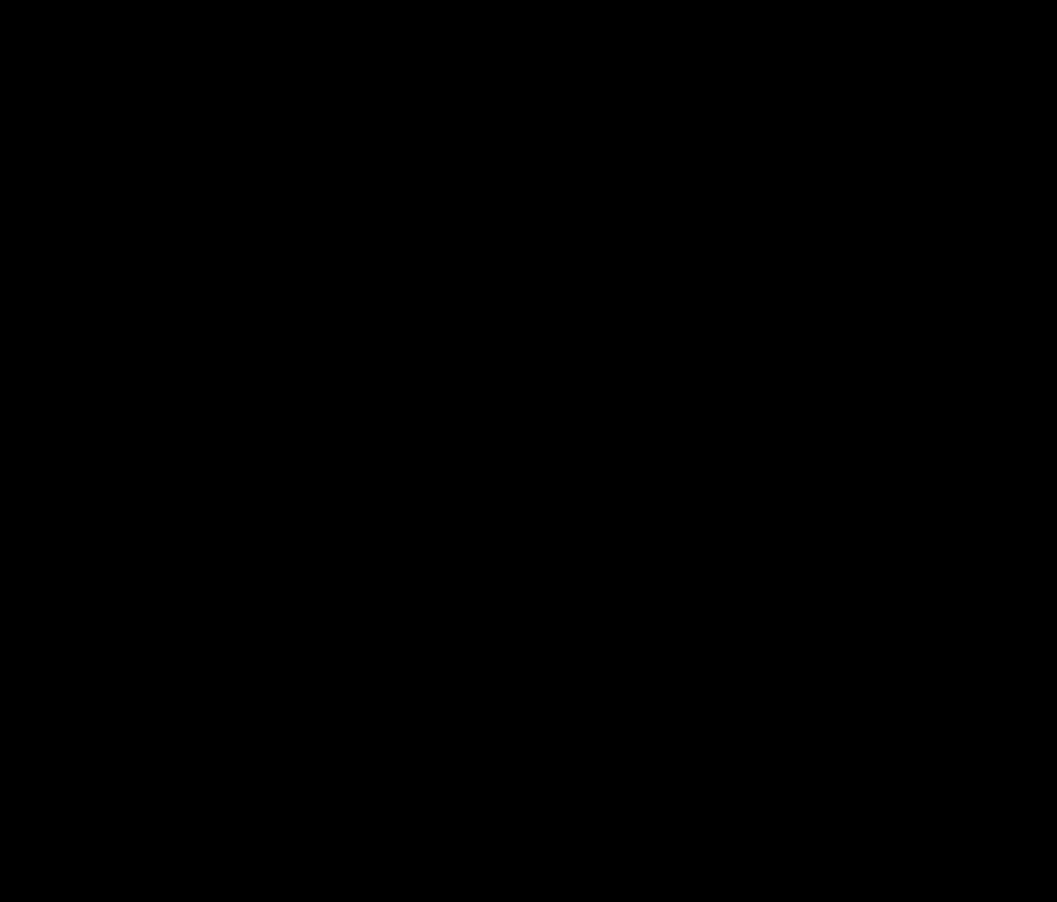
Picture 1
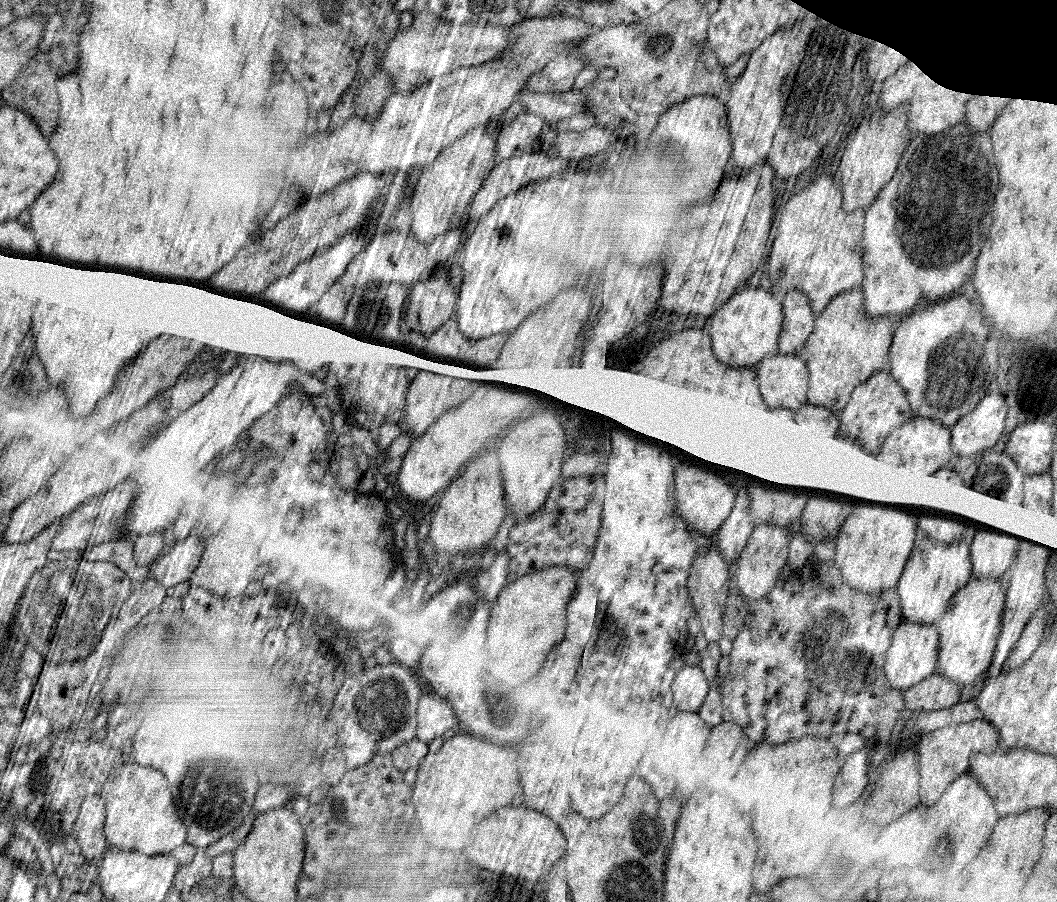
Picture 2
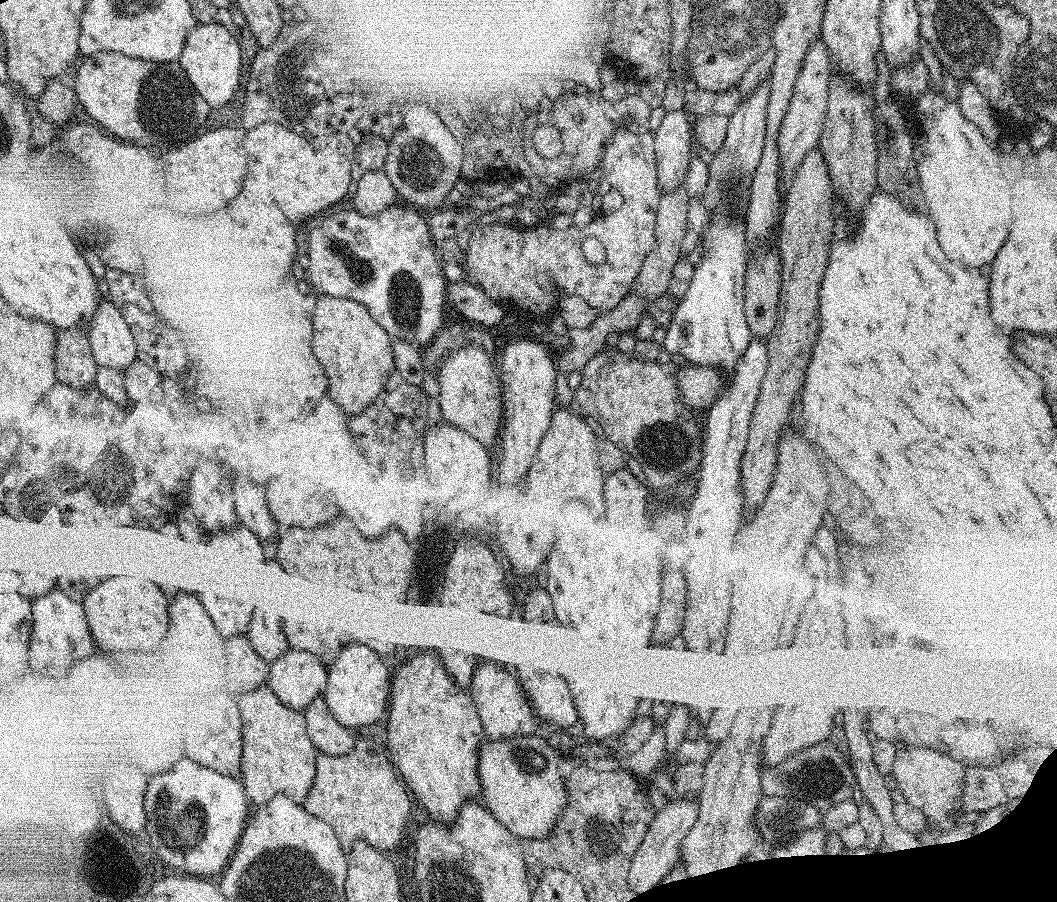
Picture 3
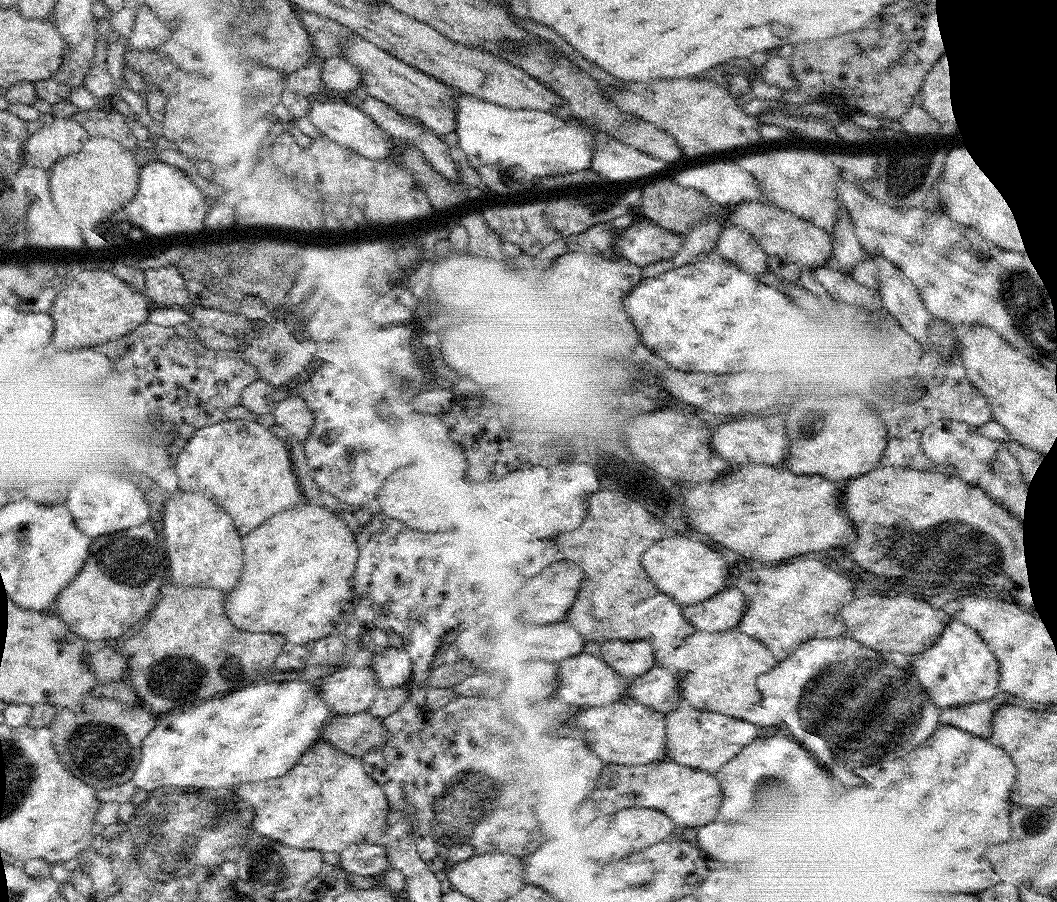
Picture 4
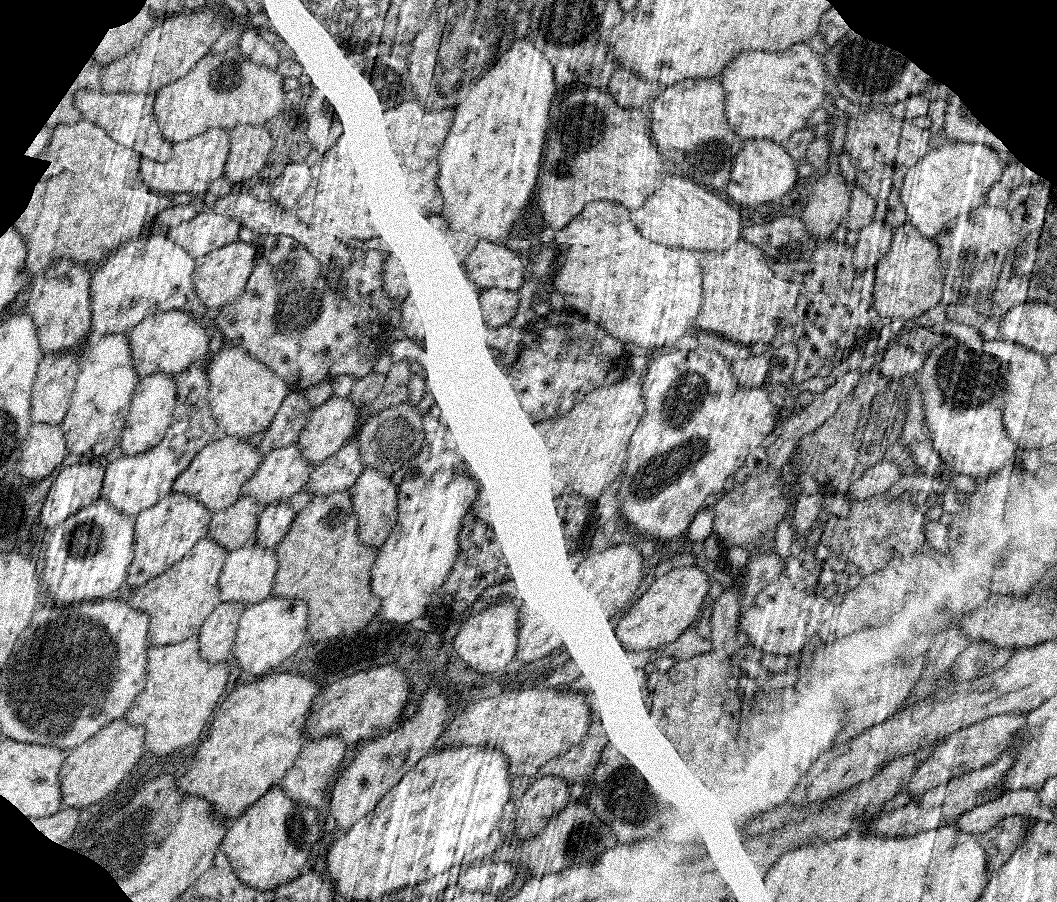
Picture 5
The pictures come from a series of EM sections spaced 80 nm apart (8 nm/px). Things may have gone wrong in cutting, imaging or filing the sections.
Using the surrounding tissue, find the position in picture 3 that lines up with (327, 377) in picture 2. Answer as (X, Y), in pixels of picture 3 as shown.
(657, 366)

